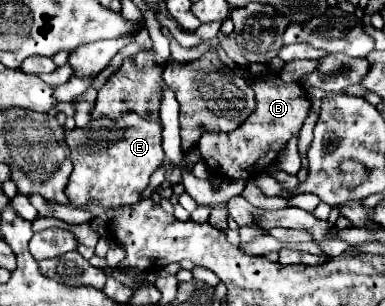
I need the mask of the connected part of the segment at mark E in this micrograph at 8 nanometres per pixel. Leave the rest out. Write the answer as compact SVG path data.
M126 112L126 116L114 122L110 130L68 130L66 142L72 148L70 160L74 164L66 186L66 196L76 208L88 202L98 204L102 208L120 208L136 204L140 200L140 192L148 186L152 172L166 158L160 146L162 126L158 122L144 120L132 112Z

